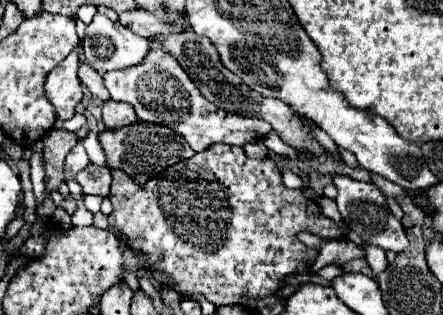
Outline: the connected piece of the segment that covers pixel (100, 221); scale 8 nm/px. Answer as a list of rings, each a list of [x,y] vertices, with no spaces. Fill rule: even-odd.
[[[98,212],[98,213],[94,214],[93,225],[95,227],[98,227],[99,229],[104,229],[104,230],[110,231],[111,233],[115,234],[120,239],[124,240],[124,235],[122,235],[119,231],[116,231],[116,229],[110,227],[107,217],[105,215],[103,215],[102,212]]]

